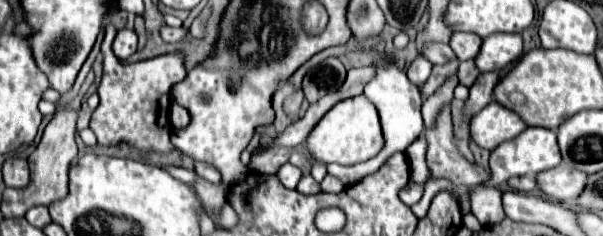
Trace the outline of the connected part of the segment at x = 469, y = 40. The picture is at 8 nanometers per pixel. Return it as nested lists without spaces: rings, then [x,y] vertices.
[[[454,32],[450,38],[450,48],[454,50],[458,60],[472,60],[480,52],[482,38],[472,32]]]

